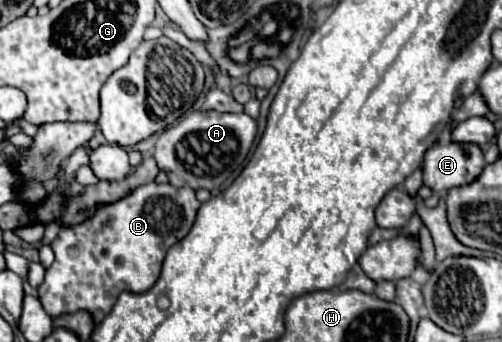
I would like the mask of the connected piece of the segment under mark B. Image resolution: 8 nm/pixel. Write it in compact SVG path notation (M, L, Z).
M147 183L137 187L131 195L125 199L105 205L97 209L97 213L75 227L61 229L55 241L51 243L51 249L55 253L53 265L45 273L45 281L39 285L39 301L43 303L43 309L51 315L57 317L61 313L75 313L79 309L87 309L95 323L101 323L101 319L111 311L111 307L117 301L117 295L121 291L133 291L133 293L145 293L153 287L161 273L161 263L165 259L165 251L173 247L177 241L181 241L197 215L199 201L195 197L193 189L177 189L169 183L157 185L157 183Z

